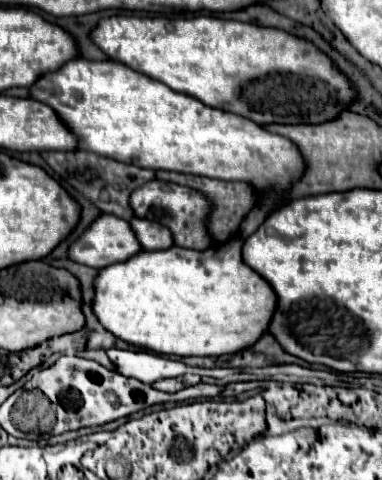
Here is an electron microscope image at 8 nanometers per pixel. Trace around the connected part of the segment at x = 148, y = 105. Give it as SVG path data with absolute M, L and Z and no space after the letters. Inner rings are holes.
M68 60L58 70L42 74L32 86L28 86L28 92L30 98L50 106L58 114L60 122L76 136L78 150L96 152L112 160L150 170L176 170L220 180L250 180L258 192L270 188L284 192L290 186L290 180L296 180L304 172L304 160L298 148L294 148L284 136L270 134L252 120L242 120L242 116L210 108L192 96L170 92L166 84L156 84L148 76L134 72L124 64L114 64L112 60Z

